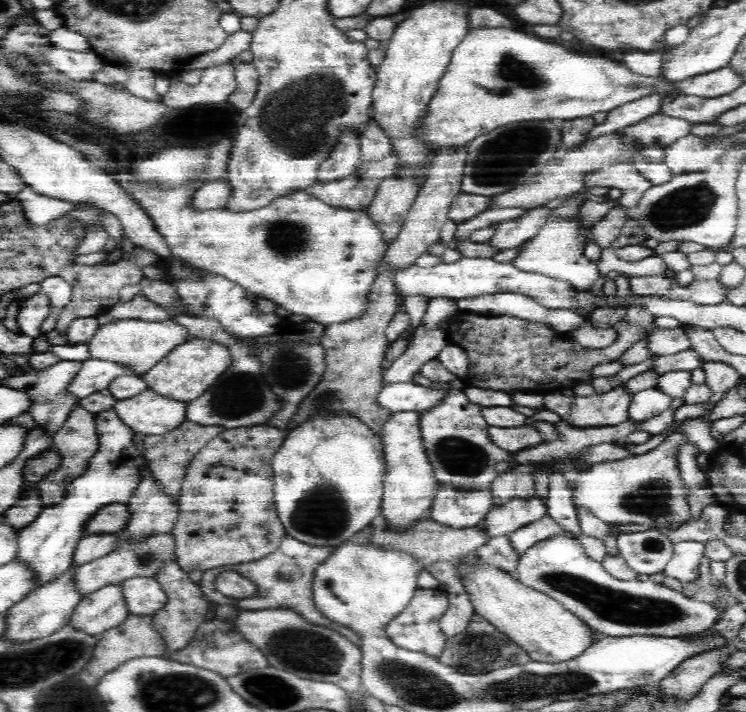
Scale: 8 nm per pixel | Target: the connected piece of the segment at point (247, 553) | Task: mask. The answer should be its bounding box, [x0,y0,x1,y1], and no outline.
[171,424,287,571]

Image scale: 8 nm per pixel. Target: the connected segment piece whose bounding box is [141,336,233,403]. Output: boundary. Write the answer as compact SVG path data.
M191 336L182 344L178 344L166 358L141 377L148 389L153 389L162 396L174 397L189 403L198 396L202 396L209 386L213 385L214 381L228 370L232 362L232 353L226 345L210 340L209 337Z

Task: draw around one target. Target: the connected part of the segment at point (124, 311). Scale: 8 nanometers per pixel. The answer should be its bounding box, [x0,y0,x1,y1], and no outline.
[96,290,170,325]

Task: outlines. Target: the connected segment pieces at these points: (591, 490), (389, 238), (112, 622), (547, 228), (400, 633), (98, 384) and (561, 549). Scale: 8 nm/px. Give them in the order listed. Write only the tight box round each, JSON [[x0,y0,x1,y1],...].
[[572,432,690,531],[366,175,424,244],[68,584,129,636],[511,214,601,290],[388,588,448,657],[68,359,133,399],[514,534,720,636]]

